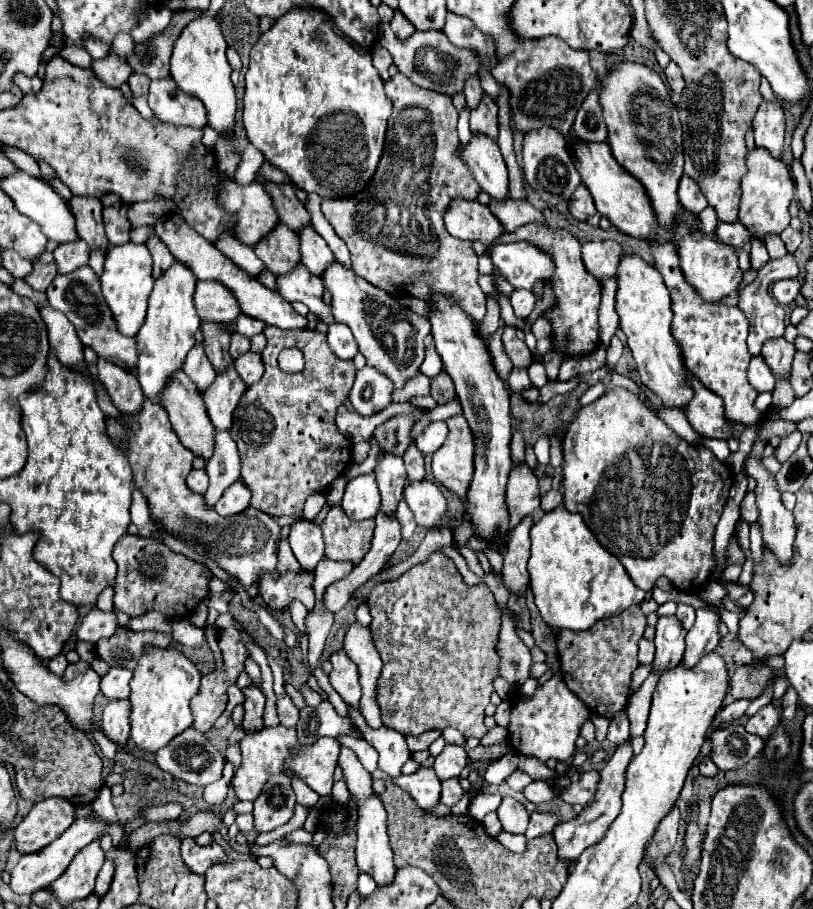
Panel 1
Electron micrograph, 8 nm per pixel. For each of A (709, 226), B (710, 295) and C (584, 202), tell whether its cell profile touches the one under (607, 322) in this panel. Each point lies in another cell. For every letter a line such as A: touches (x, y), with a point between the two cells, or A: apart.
A: apart
B: apart
C: apart

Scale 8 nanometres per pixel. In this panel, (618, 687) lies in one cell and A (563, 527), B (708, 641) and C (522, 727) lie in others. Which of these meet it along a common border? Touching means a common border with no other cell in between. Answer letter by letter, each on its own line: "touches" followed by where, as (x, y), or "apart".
A: touches (597, 621)
B: apart
C: touches (573, 692)

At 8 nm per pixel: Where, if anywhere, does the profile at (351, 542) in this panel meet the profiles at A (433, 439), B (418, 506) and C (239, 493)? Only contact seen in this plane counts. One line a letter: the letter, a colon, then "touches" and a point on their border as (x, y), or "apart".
A: apart
B: apart
C: apart

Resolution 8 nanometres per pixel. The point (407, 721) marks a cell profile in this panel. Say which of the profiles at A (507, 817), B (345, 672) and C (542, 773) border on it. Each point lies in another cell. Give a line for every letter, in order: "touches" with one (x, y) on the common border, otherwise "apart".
A: apart
B: apart
C: apart

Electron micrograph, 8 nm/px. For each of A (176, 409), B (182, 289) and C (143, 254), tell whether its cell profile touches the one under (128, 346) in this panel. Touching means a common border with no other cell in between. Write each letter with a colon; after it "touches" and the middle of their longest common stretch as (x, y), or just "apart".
A: apart
B: touches (136, 351)
C: touches (111, 311)

